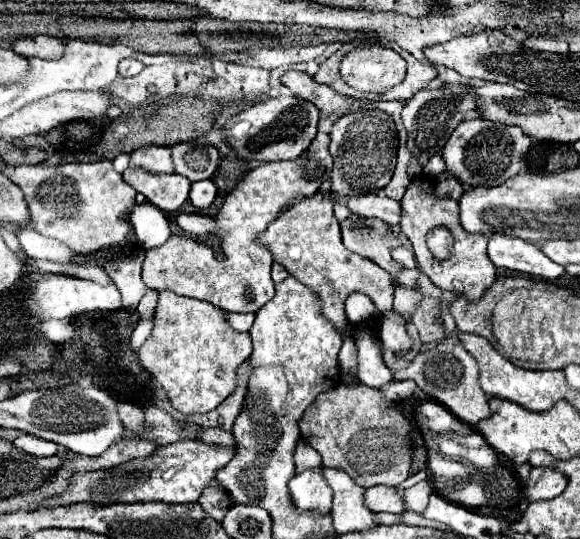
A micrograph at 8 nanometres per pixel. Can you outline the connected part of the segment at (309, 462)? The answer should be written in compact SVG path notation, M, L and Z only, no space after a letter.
M300 440L296 444L296 452L294 452L294 462L296 462L296 474L306 472L310 468L322 468L322 458L318 456L318 452L314 448L310 448L310 444L306 444L304 440Z

